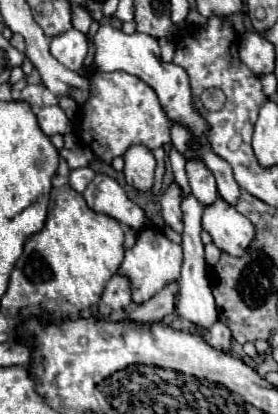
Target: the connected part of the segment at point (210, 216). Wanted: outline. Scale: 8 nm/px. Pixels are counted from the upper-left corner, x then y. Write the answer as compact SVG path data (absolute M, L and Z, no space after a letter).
M221 198L205 206L203 228L211 234L213 244L231 256L243 256L255 234L253 224Z

